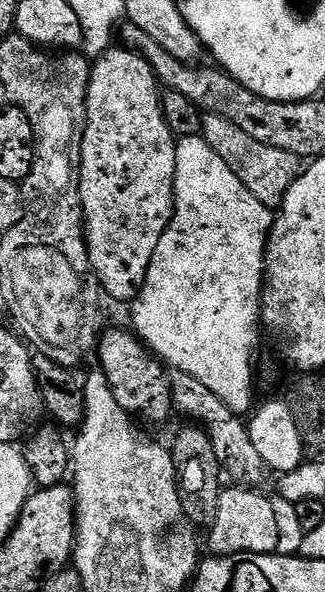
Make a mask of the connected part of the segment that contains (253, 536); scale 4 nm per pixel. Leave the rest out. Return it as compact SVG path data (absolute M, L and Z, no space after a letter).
M253 488L222 489L212 507L213 527L209 530L209 551L213 556L222 554L272 554L279 543L278 522L272 508L272 497L264 496Z

